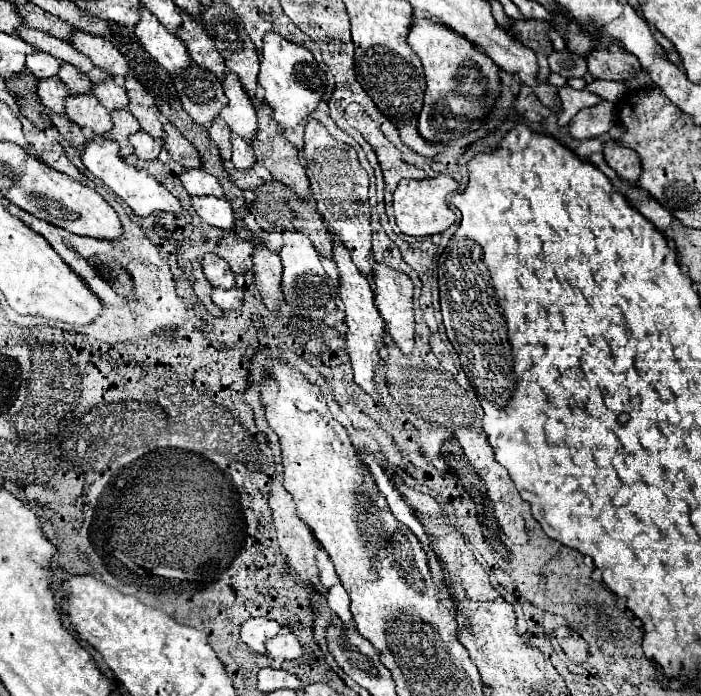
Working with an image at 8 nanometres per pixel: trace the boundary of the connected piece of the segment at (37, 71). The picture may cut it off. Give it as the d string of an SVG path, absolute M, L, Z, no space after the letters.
M36 51L32 55L26 57L26 67L38 77L38 79L48 79L48 77L56 77L58 69L60 69L60 61L50 57L48 53Z

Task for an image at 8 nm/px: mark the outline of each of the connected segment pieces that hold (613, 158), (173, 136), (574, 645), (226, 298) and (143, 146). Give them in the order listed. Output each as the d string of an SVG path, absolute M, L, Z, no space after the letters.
M606 141L604 143L604 159L622 179L628 179L634 185L638 183L640 157L632 149L618 145L618 141Z
M172 123L164 125L164 141L168 153L178 165L182 165L184 169L202 169L202 161L196 147Z
M558 627L558 629L554 631L554 635L556 635L556 639L558 639L562 651L564 651L564 653L568 655L568 659L574 661L576 665L578 665L578 663L584 663L584 661L590 657L590 653L588 653L588 643L586 643L576 631L572 631L572 629L568 629L568 627Z
M216 287L212 291L212 301L222 309L222 311L236 311L244 305L244 291L242 289L220 289Z
M138 131L136 135L132 135L130 137L130 143L132 143L132 147L134 147L134 153L136 153L136 157L138 159L144 159L144 161L152 161L152 159L158 159L158 153L160 153L160 149L162 149L162 145L156 141L156 139L152 139L146 131Z

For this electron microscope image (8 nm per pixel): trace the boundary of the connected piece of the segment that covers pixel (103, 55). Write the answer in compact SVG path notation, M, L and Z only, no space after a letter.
M74 31L72 43L76 45L76 49L80 53L90 57L94 65L106 69L114 77L124 77L124 75L130 73L126 59L108 39L96 37L96 35L90 35L90 33L84 33L84 31Z

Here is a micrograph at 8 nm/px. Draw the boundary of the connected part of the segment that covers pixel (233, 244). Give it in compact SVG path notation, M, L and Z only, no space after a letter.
M229 232L220 239L216 253L230 263L230 269L234 273L242 273L244 269L252 267L254 245L250 241L240 239L235 232Z

